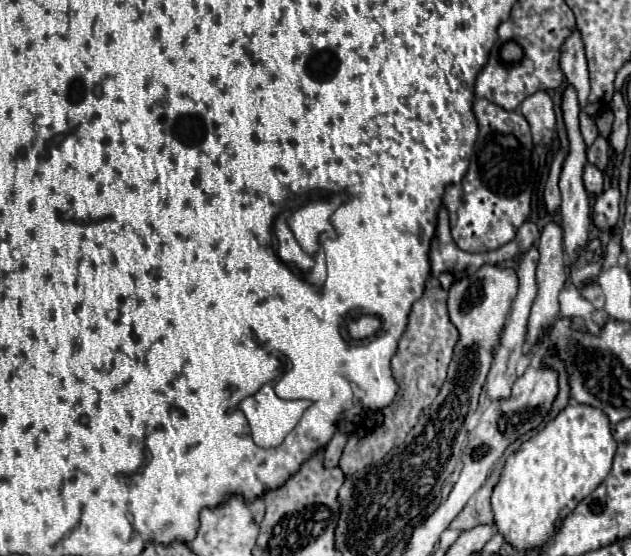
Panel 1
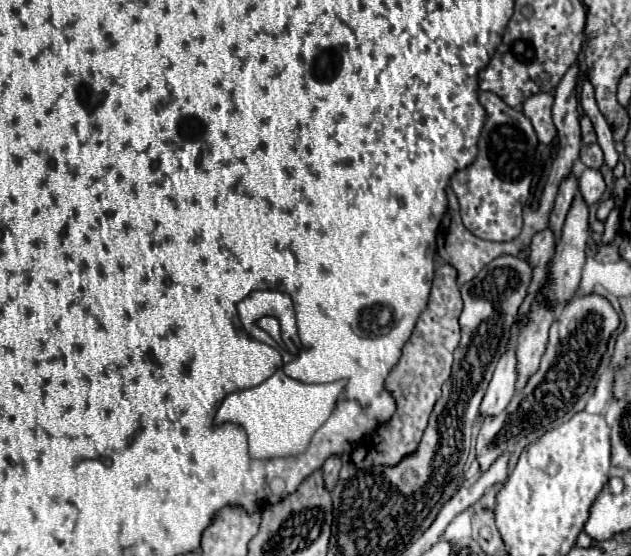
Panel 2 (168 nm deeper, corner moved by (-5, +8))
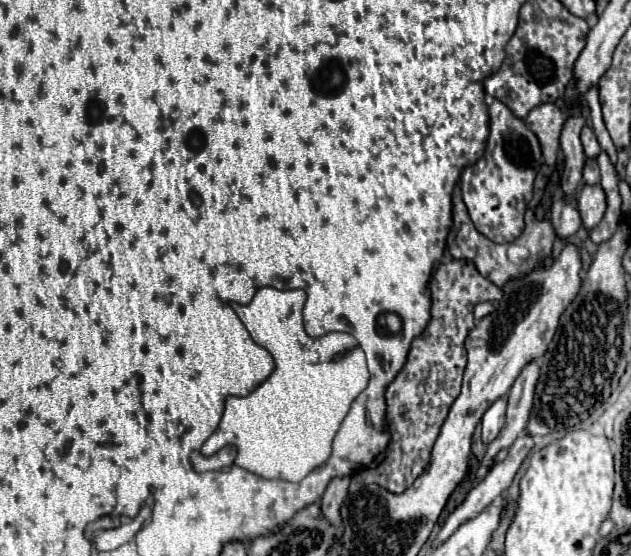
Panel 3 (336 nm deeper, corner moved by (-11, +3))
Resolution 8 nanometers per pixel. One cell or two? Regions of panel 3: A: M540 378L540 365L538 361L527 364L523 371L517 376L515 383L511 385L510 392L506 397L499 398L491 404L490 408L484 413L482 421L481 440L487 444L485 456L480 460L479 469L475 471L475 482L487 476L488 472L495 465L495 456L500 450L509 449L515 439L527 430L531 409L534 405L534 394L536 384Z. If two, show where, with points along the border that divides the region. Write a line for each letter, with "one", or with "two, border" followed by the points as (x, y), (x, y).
A: two, border (506, 397), (503, 425), (496, 438), (488, 445)

